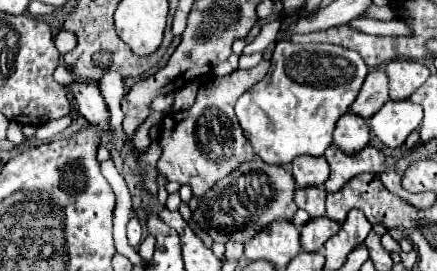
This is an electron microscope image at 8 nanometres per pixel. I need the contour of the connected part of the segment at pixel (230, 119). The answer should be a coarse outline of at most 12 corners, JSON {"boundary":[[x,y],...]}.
{"boundary":[[269,61],[163,117],[157,163],[197,199],[255,157],[233,113]]}

